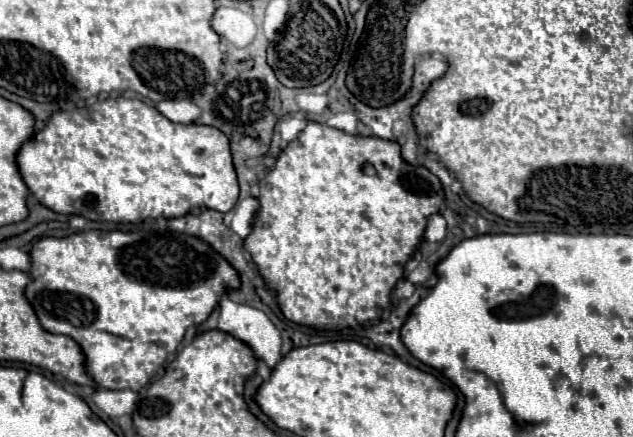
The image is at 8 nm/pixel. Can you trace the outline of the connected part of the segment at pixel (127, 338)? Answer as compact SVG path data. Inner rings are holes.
M83 231L69 237L43 237L29 251L33 281L25 287L45 331L71 337L83 351L89 377L103 389L141 391L157 369L177 351L187 327L203 323L217 307L221 293L239 287L237 271L207 243L189 235Z

